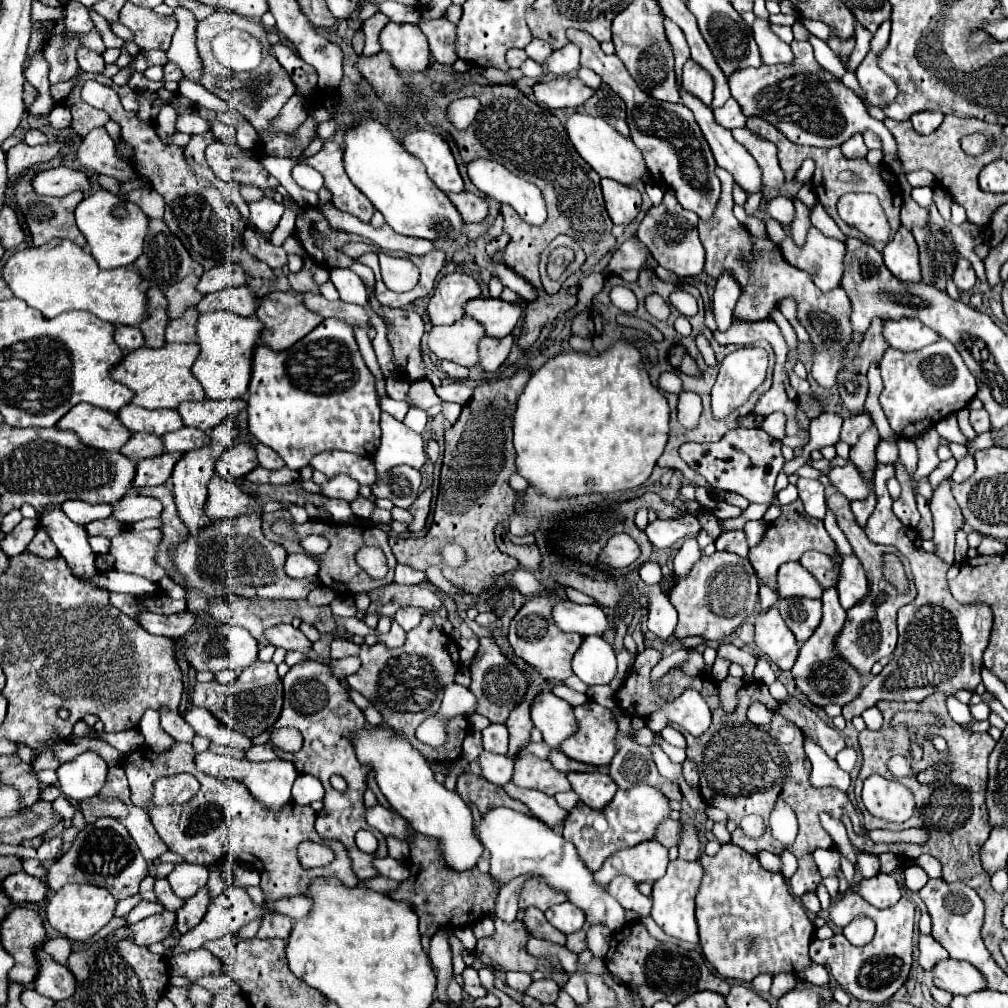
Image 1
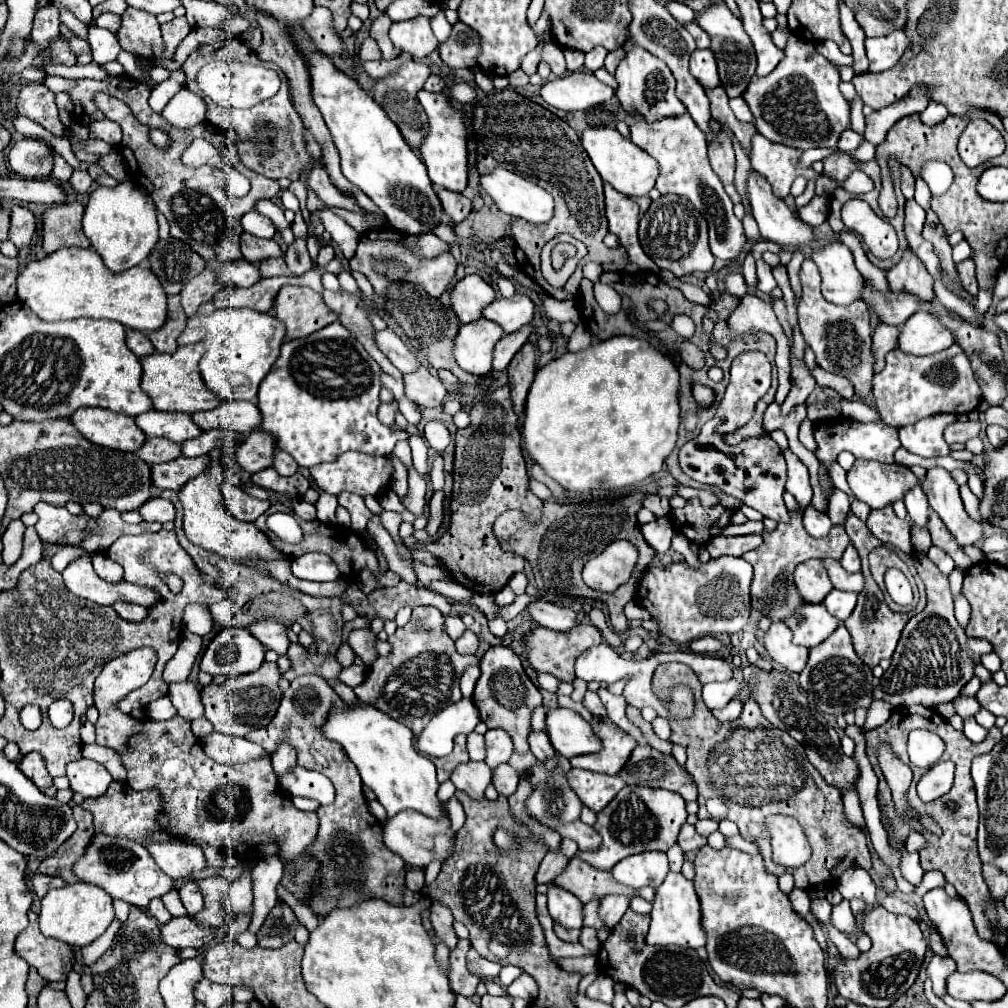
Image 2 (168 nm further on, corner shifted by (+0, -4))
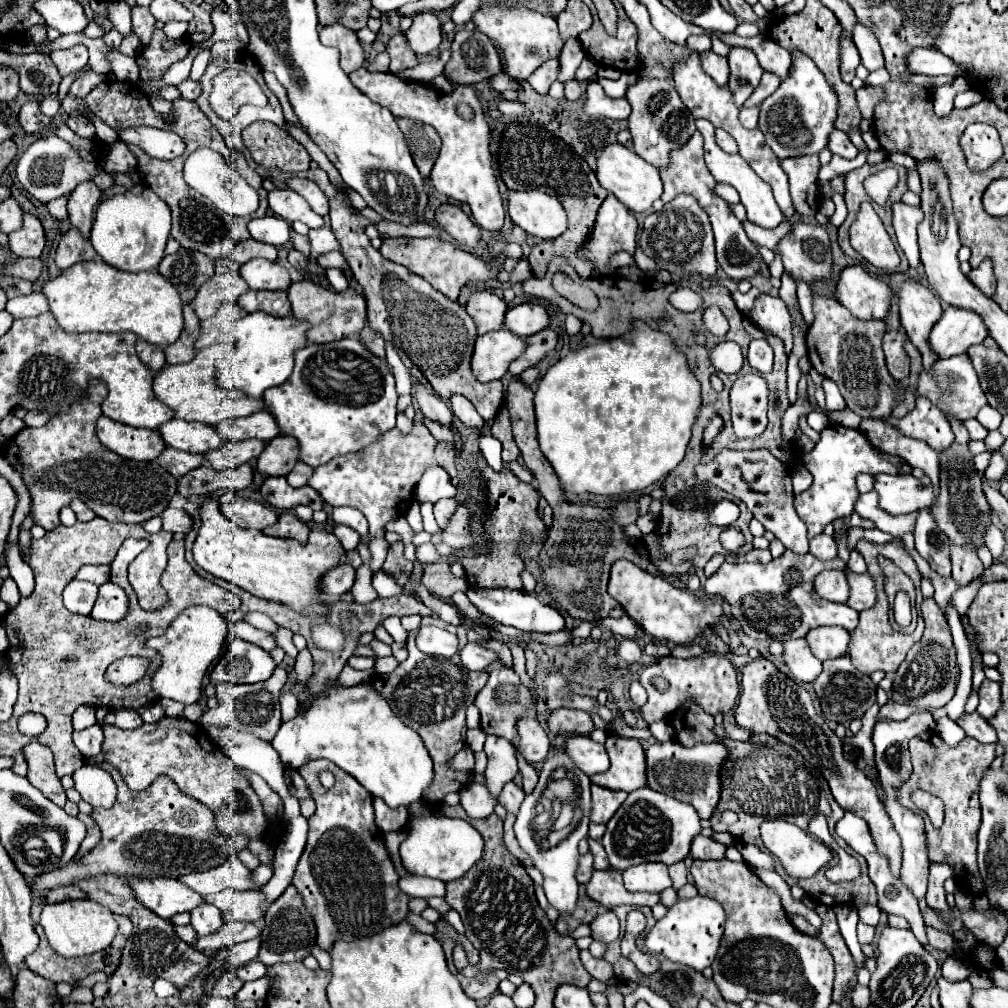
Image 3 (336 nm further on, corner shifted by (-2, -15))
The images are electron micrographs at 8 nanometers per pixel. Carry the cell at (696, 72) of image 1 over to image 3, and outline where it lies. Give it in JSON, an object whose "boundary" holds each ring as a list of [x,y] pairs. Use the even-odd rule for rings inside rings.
{"boundary":[[[712,50],[700,54],[702,58],[702,66],[704,66],[704,72],[710,74],[720,86],[724,86],[728,82],[728,76],[730,76],[730,68],[728,68],[728,58],[724,56],[718,56],[714,54]]]}

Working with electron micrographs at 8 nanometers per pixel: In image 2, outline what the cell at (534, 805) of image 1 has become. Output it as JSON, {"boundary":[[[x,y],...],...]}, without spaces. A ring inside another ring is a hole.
{"boundary":[[[582,821],[562,823],[562,825],[558,825],[558,827],[556,827],[556,831],[560,833],[560,837],[574,839],[582,851],[594,849],[594,847],[598,847],[598,845],[600,845],[600,841],[602,841],[602,839],[598,837],[598,833],[596,833],[590,825],[582,823]]]}

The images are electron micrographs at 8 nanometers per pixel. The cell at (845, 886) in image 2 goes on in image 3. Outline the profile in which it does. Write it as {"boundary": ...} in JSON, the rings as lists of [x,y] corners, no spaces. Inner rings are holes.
{"boundary":[[[870,904],[862,906],[862,908],[858,908],[858,914],[860,914],[860,922],[864,922],[868,926],[876,926],[878,920],[880,920],[878,906],[870,906]]]}

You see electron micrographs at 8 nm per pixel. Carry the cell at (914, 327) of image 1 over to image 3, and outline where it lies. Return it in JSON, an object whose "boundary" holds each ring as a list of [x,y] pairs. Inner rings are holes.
{"boundary":[[[966,308],[944,310],[944,316],[936,322],[930,334],[930,346],[940,358],[964,354],[972,344],[980,344],[988,336],[980,314]]]}

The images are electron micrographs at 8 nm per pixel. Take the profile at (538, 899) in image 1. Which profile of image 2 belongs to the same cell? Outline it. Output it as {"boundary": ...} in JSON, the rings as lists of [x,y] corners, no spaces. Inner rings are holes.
{"boundary":[[[572,857],[566,869],[558,877],[554,877],[548,885],[570,891],[582,903],[588,903],[592,899],[602,899],[604,895],[610,895],[610,893],[620,893],[626,897],[636,895],[634,889],[618,885],[608,871],[598,871],[588,863],[580,861],[578,857]]]}

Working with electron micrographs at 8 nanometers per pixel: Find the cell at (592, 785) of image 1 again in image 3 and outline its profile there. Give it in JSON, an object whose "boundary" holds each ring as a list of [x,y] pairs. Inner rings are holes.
{"boundary":[[[592,784],[592,816],[590,816],[590,820],[596,824],[606,824],[614,816],[614,812],[622,806],[626,796],[628,796],[626,792],[616,792],[616,790],[608,790],[608,788]]]}

